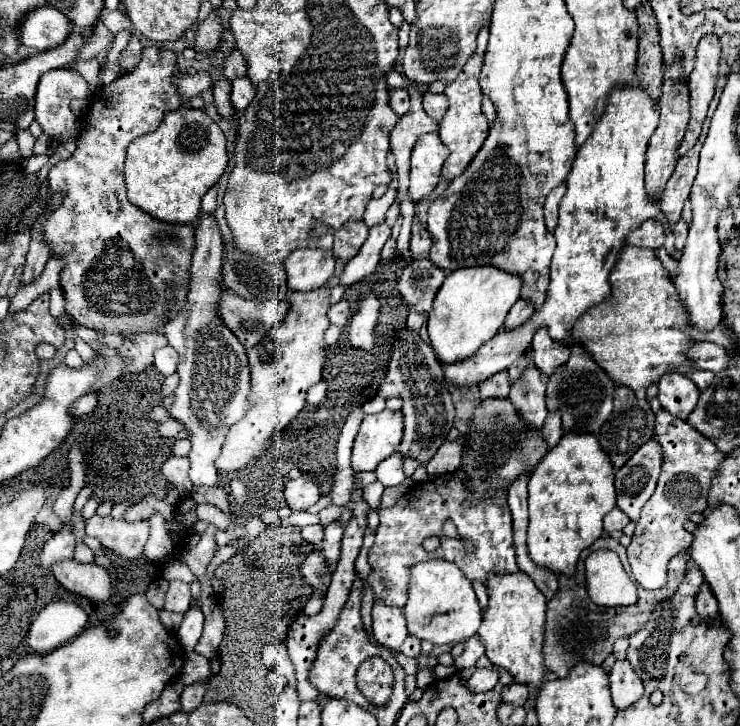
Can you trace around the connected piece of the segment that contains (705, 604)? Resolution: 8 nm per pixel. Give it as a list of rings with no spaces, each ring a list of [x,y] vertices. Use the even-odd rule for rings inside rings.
[[[702,582],[698,594],[696,594],[696,610],[704,620],[712,620],[718,614],[718,604],[716,598],[708,586],[708,582]]]

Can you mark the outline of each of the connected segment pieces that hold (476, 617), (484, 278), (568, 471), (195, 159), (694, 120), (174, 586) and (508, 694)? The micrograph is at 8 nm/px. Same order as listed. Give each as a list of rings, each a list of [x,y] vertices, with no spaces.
[[[426,560],[418,562],[410,570],[408,602],[404,606],[408,632],[420,640],[430,640],[432,644],[458,644],[466,642],[482,622],[482,610],[474,594],[472,582],[464,578],[464,572],[448,560]]]
[[[494,266],[460,268],[450,272],[428,314],[428,336],[438,360],[454,364],[472,356],[482,344],[486,344],[504,324],[510,306],[520,298],[520,288],[520,276],[496,270]]]
[[[564,434],[528,480],[528,552],[538,566],[572,576],[580,552],[602,534],[602,518],[616,506],[614,470],[592,434]]]
[[[172,110],[154,132],[138,136],[128,146],[124,168],[128,200],[158,220],[194,224],[202,196],[220,180],[226,164],[226,138],[218,124],[204,110]]]
[[[716,36],[702,38],[696,52],[696,68],[688,76],[692,114],[690,114],[690,124],[686,128],[684,140],[678,150],[680,156],[684,156],[690,150],[690,140],[698,140],[698,134],[702,130],[702,122],[706,118],[706,110],[714,96],[714,86],[718,80],[718,60],[720,60],[718,38]]]
[[[174,580],[170,582],[168,586],[168,592],[166,592],[166,602],[164,602],[164,610],[170,610],[170,612],[186,612],[190,608],[190,586],[180,582],[180,580]]]
[[[512,682],[508,686],[504,686],[502,690],[502,702],[514,704],[514,706],[524,706],[524,702],[528,700],[528,686]]]

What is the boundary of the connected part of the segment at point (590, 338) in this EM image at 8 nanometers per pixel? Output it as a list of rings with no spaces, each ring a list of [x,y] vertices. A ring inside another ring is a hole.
[[[626,244],[610,274],[610,286],[610,298],[586,310],[572,326],[570,336],[576,344],[584,346],[614,384],[638,392],[658,382],[666,372],[694,368],[684,356],[684,350],[694,344],[684,334],[690,328],[684,304],[680,304],[668,272],[652,250]]]

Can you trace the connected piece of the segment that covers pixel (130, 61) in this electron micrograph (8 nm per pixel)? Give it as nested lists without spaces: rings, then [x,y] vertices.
[[[136,36],[130,38],[128,46],[120,52],[120,58],[118,58],[118,64],[122,68],[122,72],[132,72],[136,68],[136,64],[140,62],[140,52],[142,52],[142,44]]]

